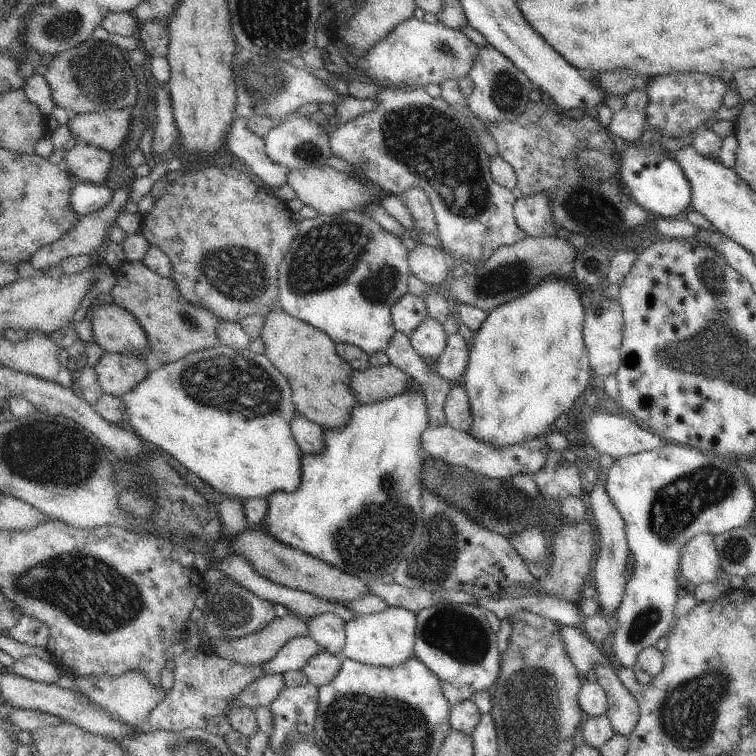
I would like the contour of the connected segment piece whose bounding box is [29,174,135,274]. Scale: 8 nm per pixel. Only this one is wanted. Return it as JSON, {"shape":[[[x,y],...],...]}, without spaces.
{"shape":[[[130,174],[127,177],[128,185],[124,188],[116,190],[113,194],[111,202],[100,211],[85,215],[79,222],[69,231],[66,232],[57,242],[40,248],[29,260],[30,265],[36,269],[36,272],[42,274],[46,269],[59,265],[62,260],[70,256],[90,255],[93,251],[101,251],[108,239],[108,233],[117,219],[118,210],[124,207],[128,196],[130,196],[130,187],[132,178],[135,176]]]}

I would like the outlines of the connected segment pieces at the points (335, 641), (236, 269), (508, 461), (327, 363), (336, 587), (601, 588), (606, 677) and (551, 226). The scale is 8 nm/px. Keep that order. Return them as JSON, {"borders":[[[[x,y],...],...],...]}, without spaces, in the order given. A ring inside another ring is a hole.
{"borders":[[[[326,612],[308,620],[309,636],[324,651],[340,656],[345,646],[345,622],[332,612]]],[[[211,165],[209,168],[181,173],[179,177],[170,183],[167,186],[166,194],[156,200],[152,212],[143,216],[139,232],[149,245],[158,248],[165,256],[168,256],[173,265],[170,278],[177,283],[180,296],[186,301],[212,310],[219,317],[219,320],[240,323],[246,316],[252,314],[266,315],[269,306],[277,301],[279,289],[276,278],[281,264],[280,260],[284,259],[285,253],[288,252],[298,230],[299,222],[296,222],[295,214],[290,210],[286,202],[276,198],[271,191],[258,186],[256,182],[252,182],[249,173],[244,174],[244,172],[230,167]]],[[[445,425],[427,428],[422,435],[422,450],[430,459],[441,459],[448,465],[457,465],[492,479],[512,479],[519,475],[535,475],[542,468],[551,452],[545,440],[546,435],[512,445],[492,445],[473,438],[467,431],[460,431]]],[[[282,310],[266,315],[261,338],[266,347],[264,355],[288,380],[297,413],[318,424],[323,431],[344,429],[353,409],[361,403],[351,389],[354,371],[338,356],[336,344],[324,332],[288,317]]],[[[247,527],[240,533],[232,542],[232,549],[228,555],[232,553],[244,556],[252,564],[256,573],[261,576],[271,579],[277,584],[298,591],[305,591],[328,601],[348,603],[362,599],[371,593],[368,581],[344,573],[341,569],[332,567],[330,564],[304,552],[282,545],[279,541],[272,539],[272,536],[266,535],[261,527]]],[[[597,481],[588,499],[596,519],[595,525],[599,530],[600,538],[599,552],[594,558],[592,575],[594,576],[594,587],[596,587],[596,597],[599,603],[599,613],[607,617],[617,612],[624,599],[627,584],[624,572],[626,572],[626,560],[628,560],[630,551],[625,534],[624,520],[614,507],[614,504],[609,500],[605,484],[606,482]]],[[[592,663],[593,673],[598,677],[597,684],[607,697],[608,718],[615,735],[630,737],[639,722],[639,705],[634,696],[620,683],[614,669],[604,663]]],[[[541,193],[532,197],[518,195],[513,214],[519,228],[530,237],[555,237],[557,227],[553,216],[556,210],[549,206],[549,193]]]]}

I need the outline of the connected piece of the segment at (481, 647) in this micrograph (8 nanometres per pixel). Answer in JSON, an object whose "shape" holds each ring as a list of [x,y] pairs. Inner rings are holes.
{"shape":[[[439,603],[416,616],[414,656],[437,677],[451,707],[480,690],[493,689],[498,679],[502,655],[485,613],[479,606]]]}

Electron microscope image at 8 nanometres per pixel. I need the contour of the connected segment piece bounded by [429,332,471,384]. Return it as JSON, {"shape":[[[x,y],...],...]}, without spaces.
{"shape":[[[457,332],[447,336],[447,344],[443,354],[434,362],[429,362],[431,370],[442,376],[450,384],[465,374],[471,354],[470,344],[467,344]]]}

